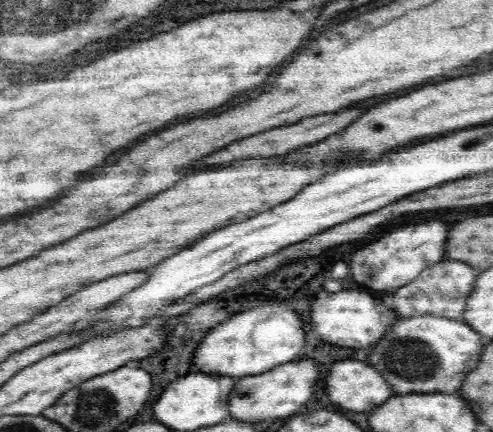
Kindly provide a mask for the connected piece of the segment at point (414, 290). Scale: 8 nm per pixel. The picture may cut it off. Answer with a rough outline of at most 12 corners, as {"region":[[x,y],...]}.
{"region":[[444,258],[389,302],[402,318],[463,321],[477,272]]}

